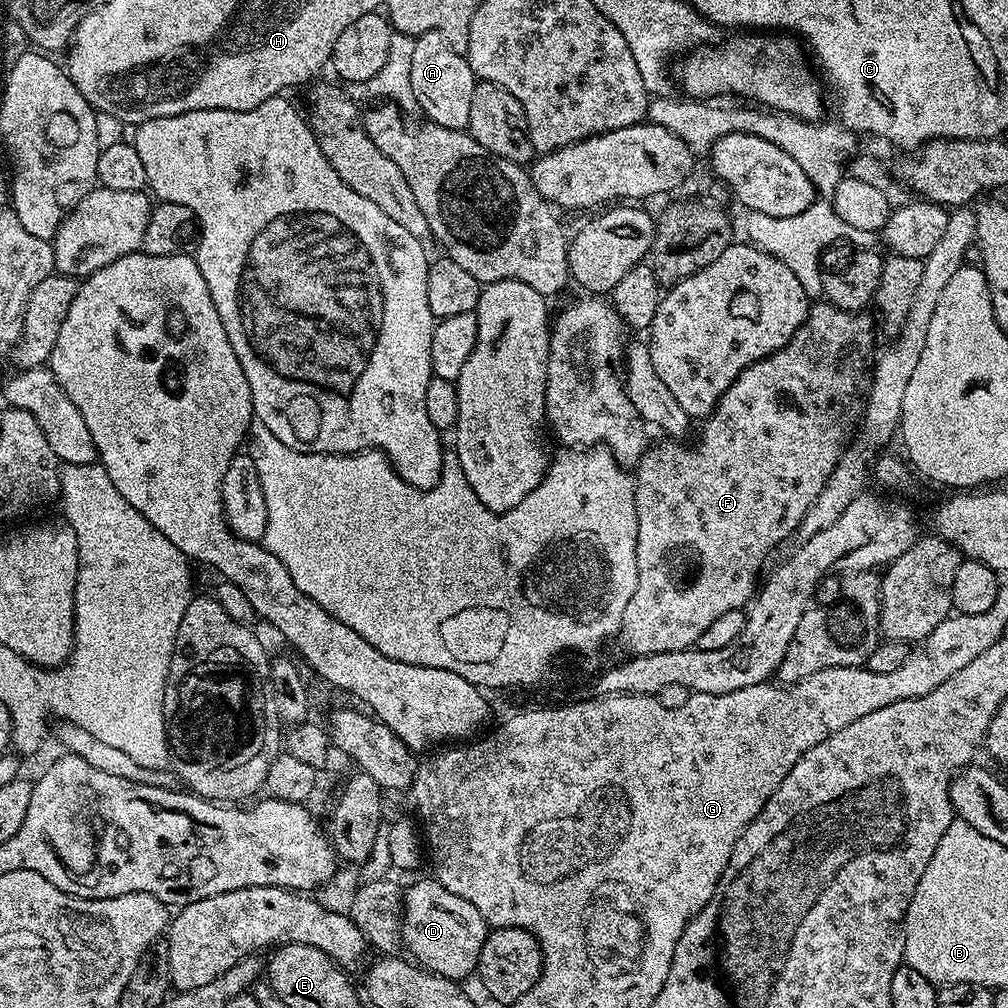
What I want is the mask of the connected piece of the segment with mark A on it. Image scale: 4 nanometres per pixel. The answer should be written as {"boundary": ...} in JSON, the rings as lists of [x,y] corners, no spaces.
{"boundary":[[[437,32],[415,37],[414,54],[410,54],[410,90],[412,99],[425,112],[427,119],[443,128],[467,129],[470,102],[477,84],[465,53],[456,52],[446,38]]]}

